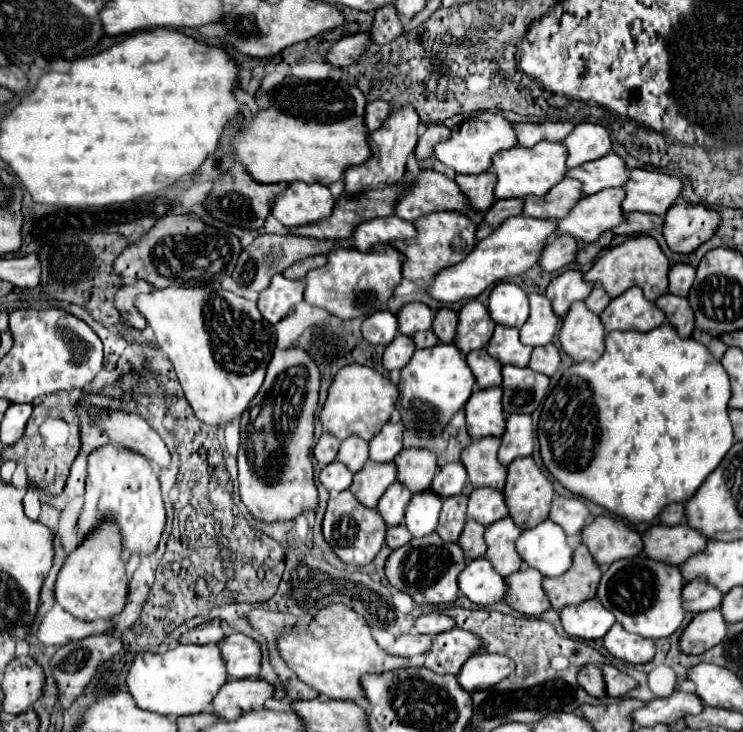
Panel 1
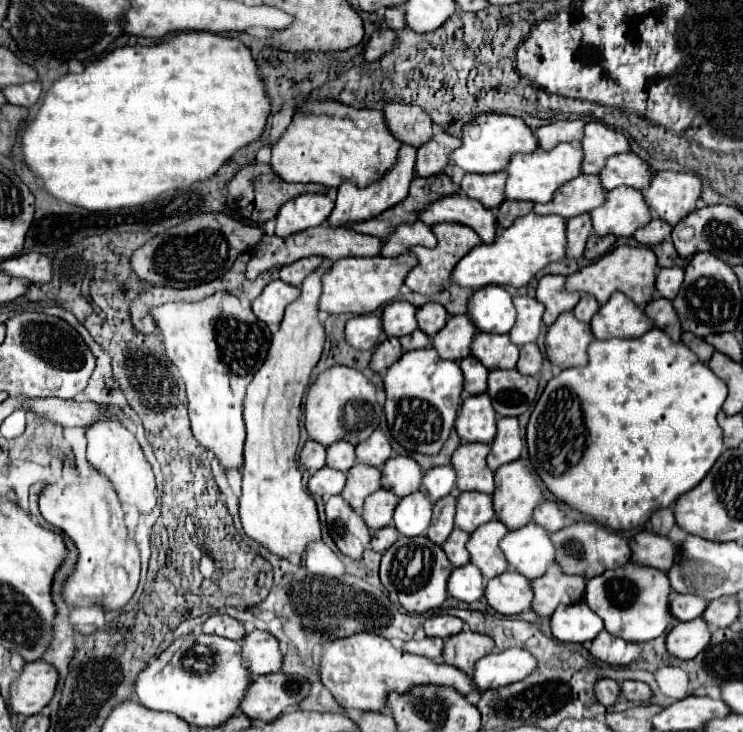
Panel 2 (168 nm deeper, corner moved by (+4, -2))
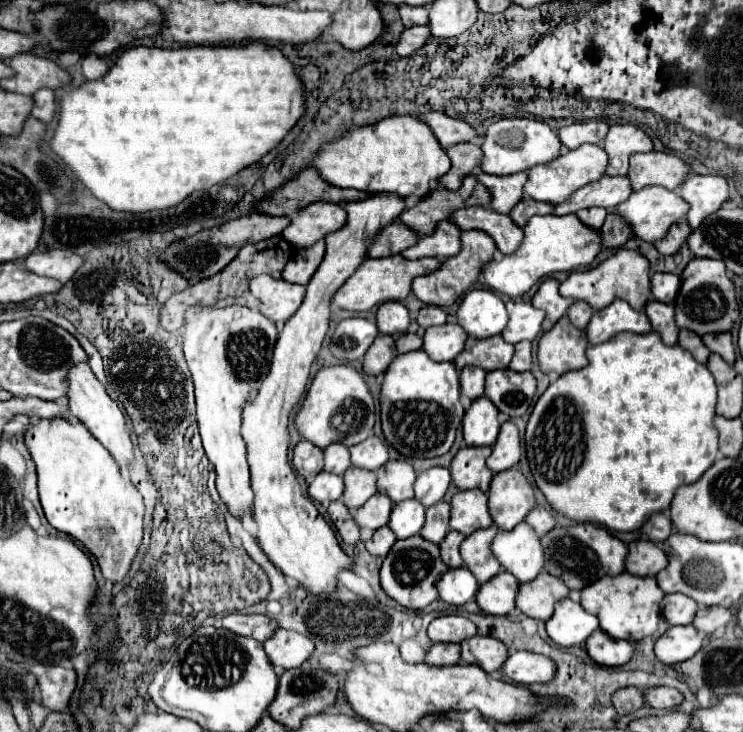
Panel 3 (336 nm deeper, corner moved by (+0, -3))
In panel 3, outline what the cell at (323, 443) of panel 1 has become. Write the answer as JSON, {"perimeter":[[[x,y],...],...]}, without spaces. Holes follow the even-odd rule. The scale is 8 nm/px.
{"perimeter":[[[302,440],[296,448],[294,448],[294,458],[292,458],[294,468],[298,470],[298,474],[302,474],[308,482],[324,470],[324,452],[314,446],[308,440]]]}

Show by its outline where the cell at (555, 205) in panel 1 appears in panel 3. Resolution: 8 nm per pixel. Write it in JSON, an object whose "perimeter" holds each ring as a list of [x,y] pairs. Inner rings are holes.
{"perimeter":[[[602,176],[600,180],[586,184],[578,192],[574,192],[566,202],[554,206],[556,216],[564,214],[574,214],[582,208],[592,208],[592,206],[602,206],[602,208],[614,208],[628,200],[630,196],[630,182],[626,176]]]}

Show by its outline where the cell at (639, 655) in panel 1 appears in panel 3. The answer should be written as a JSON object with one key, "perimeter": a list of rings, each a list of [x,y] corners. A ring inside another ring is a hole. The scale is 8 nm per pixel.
{"perimeter":[[[596,630],[586,640],[588,656],[600,666],[622,666],[634,656],[634,644],[628,640],[616,640],[602,630]]]}

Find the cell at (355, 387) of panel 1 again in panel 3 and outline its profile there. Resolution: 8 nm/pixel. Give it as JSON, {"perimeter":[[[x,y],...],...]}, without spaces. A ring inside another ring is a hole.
{"perimeter":[[[350,364],[328,366],[318,370],[314,376],[302,410],[296,416],[296,430],[302,434],[304,440],[310,440],[318,448],[326,448],[334,442],[342,442],[346,446],[354,446],[368,436],[374,434],[376,422],[376,404],[374,396],[364,382],[362,374],[354,370]]]}

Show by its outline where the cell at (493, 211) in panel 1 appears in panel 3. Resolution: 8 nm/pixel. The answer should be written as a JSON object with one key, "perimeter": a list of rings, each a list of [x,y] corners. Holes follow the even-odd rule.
{"perimeter":[[[522,198],[510,212],[510,218],[514,220],[514,224],[518,224],[520,228],[536,214],[550,214],[554,210],[552,204],[548,202],[536,202],[536,200],[530,200],[530,198]]]}

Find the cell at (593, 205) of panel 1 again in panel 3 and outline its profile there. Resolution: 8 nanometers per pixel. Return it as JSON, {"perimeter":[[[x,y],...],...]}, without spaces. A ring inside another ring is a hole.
{"perimeter":[[[644,186],[642,190],[632,192],[632,196],[626,202],[612,208],[612,214],[620,216],[632,228],[634,236],[644,242],[660,240],[674,222],[686,216],[686,212],[688,212],[688,204],[676,192],[670,192],[660,186]]]}

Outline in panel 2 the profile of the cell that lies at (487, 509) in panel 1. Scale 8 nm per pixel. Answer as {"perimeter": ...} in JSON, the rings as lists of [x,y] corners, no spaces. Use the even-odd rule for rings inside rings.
{"perimeter":[[[464,491],[456,499],[456,517],[454,525],[466,533],[472,533],[482,523],[494,519],[492,497],[478,491]]]}

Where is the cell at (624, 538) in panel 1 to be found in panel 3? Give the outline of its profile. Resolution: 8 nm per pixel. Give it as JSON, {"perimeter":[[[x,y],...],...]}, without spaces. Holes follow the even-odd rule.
{"perimeter":[[[572,524],[566,528],[554,528],[542,538],[542,546],[546,552],[544,570],[562,578],[570,590],[582,590],[584,586],[604,576],[618,576],[624,572],[624,562],[628,556],[626,544],[596,524]]]}

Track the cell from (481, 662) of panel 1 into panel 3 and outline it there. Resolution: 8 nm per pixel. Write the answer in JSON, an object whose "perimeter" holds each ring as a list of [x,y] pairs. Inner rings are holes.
{"perimeter":[[[526,650],[508,656],[508,660],[500,668],[502,676],[514,684],[548,682],[548,680],[552,680],[554,670],[556,670],[556,666],[550,658],[544,658],[542,654],[534,654],[534,652],[526,652]]]}

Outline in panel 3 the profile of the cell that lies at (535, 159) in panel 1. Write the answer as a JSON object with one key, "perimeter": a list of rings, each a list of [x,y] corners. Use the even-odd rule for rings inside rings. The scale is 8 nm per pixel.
{"perimeter":[[[582,144],[576,150],[570,150],[566,154],[560,154],[556,160],[538,164],[528,170],[528,180],[524,184],[524,196],[540,202],[550,202],[550,204],[560,204],[564,202],[572,192],[582,188],[584,184],[590,184],[598,180],[604,174],[604,168],[608,164],[608,156],[604,148],[594,146],[594,144]]]}

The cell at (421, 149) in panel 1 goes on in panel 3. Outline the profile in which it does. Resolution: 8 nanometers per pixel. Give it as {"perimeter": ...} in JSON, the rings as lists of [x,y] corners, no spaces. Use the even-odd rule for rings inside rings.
{"perimeter":[[[462,142],[462,144],[454,144],[446,148],[446,154],[452,160],[452,168],[440,178],[440,184],[448,190],[456,190],[460,188],[462,178],[476,170],[478,160],[480,160],[480,146]]]}

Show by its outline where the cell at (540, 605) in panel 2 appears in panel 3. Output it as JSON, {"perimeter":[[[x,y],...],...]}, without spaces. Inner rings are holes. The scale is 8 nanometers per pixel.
{"perimeter":[[[540,572],[536,580],[530,580],[526,584],[520,584],[520,594],[516,598],[516,606],[530,618],[536,620],[548,620],[554,612],[554,602],[568,598],[570,590],[564,584],[564,580]]]}

